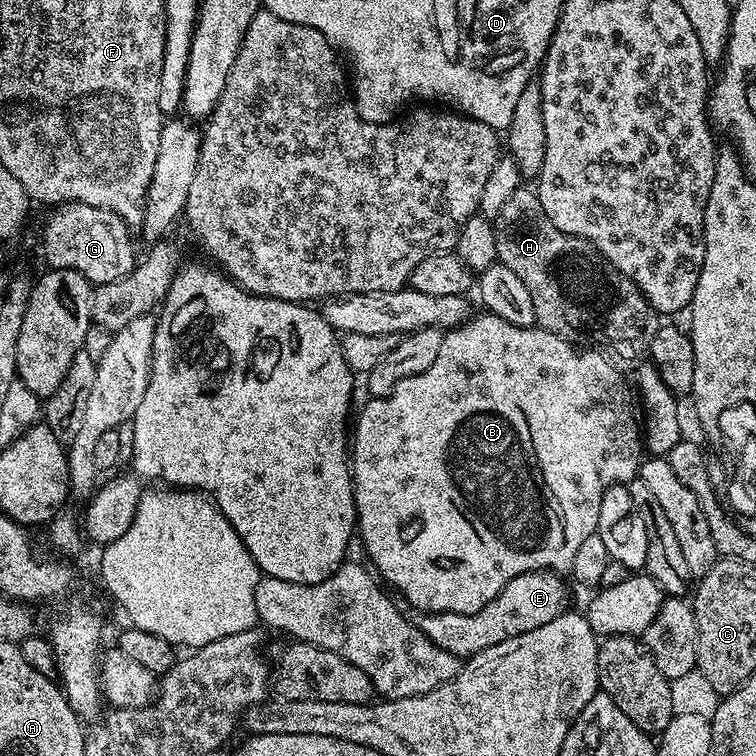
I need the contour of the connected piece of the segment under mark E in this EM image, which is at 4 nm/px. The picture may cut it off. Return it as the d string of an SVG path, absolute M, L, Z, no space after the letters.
M547 570L518 574L518 578L510 578L500 593L474 614L417 611L414 623L430 642L442 646L442 650L467 658L490 646L498 646L498 642L506 642L506 638L518 638L518 634L526 634L526 630L538 630L538 626L546 626L546 622L554 622L554 618L569 611L569 581L564 579L561 573Z

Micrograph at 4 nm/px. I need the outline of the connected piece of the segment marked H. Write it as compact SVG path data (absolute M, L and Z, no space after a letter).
M527 186L516 188L514 194L510 194L506 206L502 206L502 210L494 217L494 223L498 238L497 261L510 266L510 270L514 270L518 278L522 278L526 290L530 290L530 298L534 298L536 324L539 327L558 334L564 340L585 340L588 343L585 345L607 350L613 357L621 356L624 360L632 360L640 355L643 357L647 353L654 334L660 329L661 317L652 309L636 284L623 276L614 265L606 263L595 246L582 238L567 236L562 230L558 230L558 226L550 222L546 210L542 210L539 195L533 189L531 192Z

